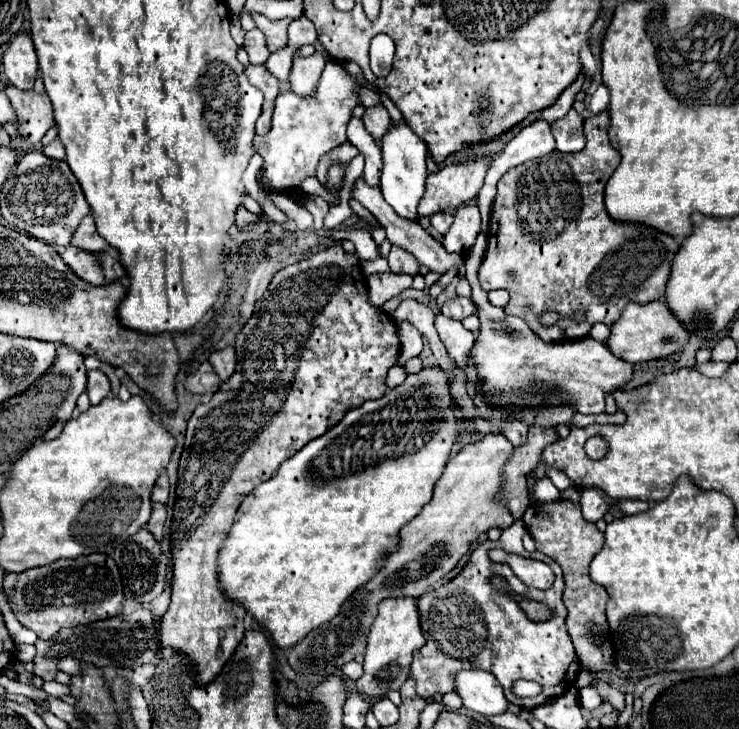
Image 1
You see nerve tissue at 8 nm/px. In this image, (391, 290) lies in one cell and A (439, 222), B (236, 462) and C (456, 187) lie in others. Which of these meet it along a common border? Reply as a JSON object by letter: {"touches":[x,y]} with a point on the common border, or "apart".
{"A":"apart","B":{"touches":[368,296]},"C":"apart"}

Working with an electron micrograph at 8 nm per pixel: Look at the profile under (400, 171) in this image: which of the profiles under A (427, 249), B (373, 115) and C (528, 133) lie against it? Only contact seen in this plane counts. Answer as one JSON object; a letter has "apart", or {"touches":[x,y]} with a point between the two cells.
{"A":{"touches":[392,207]},"B":{"touches":[386,132]},"C":"apart"}

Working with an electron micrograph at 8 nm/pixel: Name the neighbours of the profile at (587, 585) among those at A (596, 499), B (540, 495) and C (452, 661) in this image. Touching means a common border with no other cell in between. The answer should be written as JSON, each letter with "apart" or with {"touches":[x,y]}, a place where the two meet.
{"A":{"touches":[582,515]},"B":{"touches":[546,501]},"C":{"touches":[563,604]}}

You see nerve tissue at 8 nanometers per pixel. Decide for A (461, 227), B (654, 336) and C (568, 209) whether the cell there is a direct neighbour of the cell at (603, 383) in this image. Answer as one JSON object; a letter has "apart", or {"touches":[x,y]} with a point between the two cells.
{"A":{"touches":[472,244]},"B":{"touches":[618,355]},"C":{"touches":[540,338]}}

